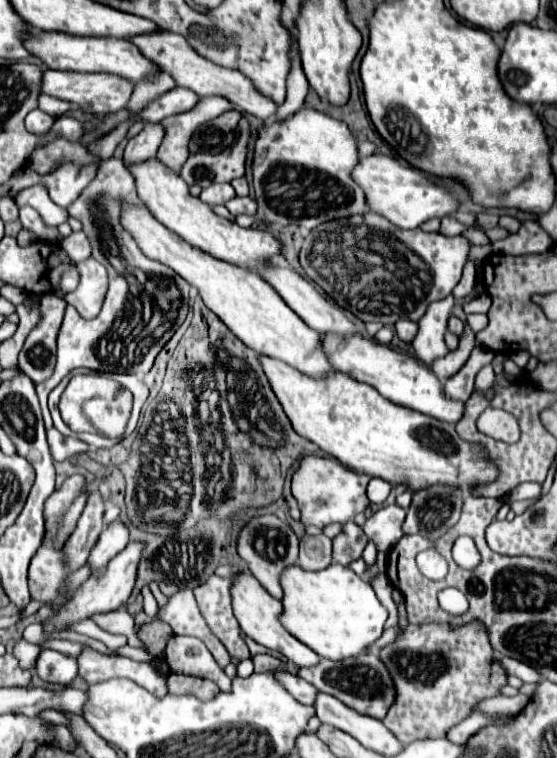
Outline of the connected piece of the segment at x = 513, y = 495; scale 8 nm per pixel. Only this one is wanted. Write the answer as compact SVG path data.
M526 482L526 484L520 484L516 486L508 496L506 500L530 500L530 498L538 498L540 496L540 484L534 484L534 482Z

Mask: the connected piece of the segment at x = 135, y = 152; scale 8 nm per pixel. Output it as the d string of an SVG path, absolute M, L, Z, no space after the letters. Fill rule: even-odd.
M146 124L144 130L126 144L124 166L130 168L134 164L142 164L154 158L158 150L158 142L162 142L162 130L158 130L158 124Z

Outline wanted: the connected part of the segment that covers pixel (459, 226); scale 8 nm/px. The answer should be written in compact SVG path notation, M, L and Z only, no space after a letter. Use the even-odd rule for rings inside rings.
M454 216L444 218L444 220L442 220L442 228L440 228L440 232L442 232L444 236L460 236L460 234L464 234L466 230L468 230L468 226L462 224L462 222L458 222Z

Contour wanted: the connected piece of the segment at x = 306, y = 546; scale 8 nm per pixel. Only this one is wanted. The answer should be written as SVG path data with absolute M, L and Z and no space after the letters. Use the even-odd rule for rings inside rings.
M324 534L304 536L300 540L300 566L304 570L322 570L332 562L332 540Z

